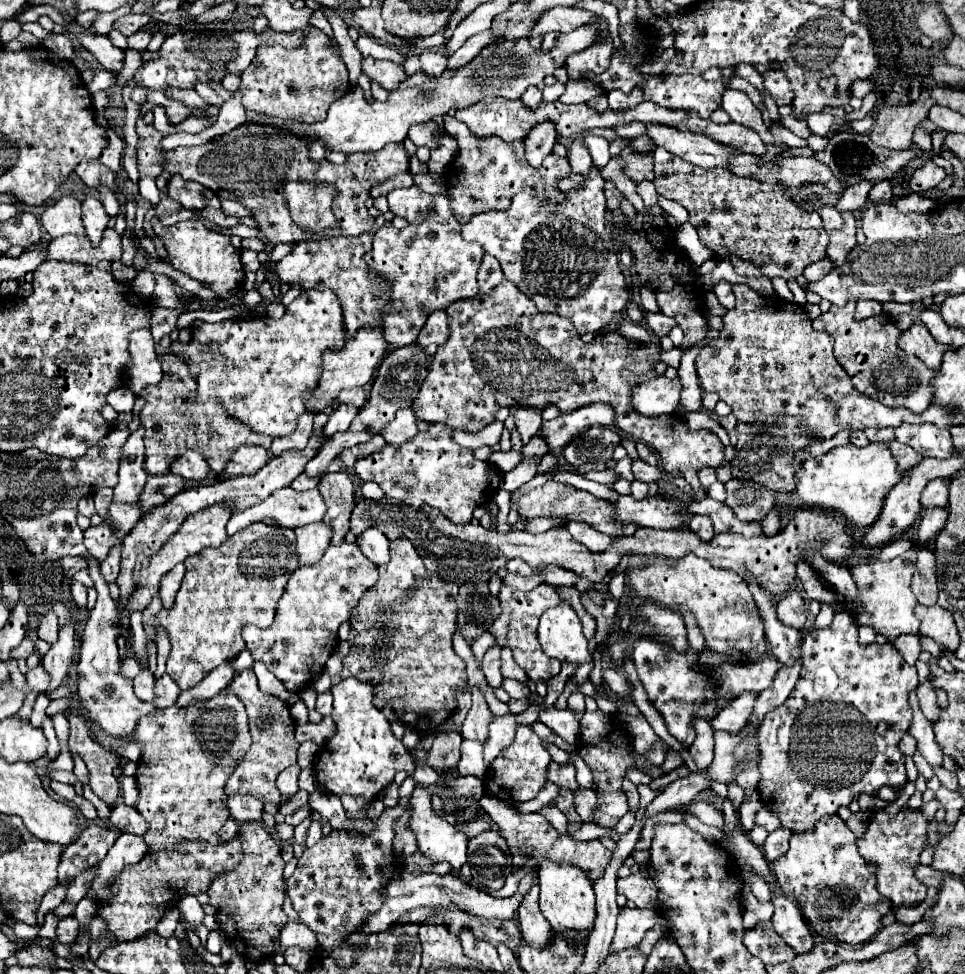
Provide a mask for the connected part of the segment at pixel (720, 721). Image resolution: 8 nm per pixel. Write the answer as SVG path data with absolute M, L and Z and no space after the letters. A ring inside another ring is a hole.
M754 692L740 694L730 706L720 710L716 720L712 720L712 728L724 730L724 732L730 732L730 734L738 734L740 728L744 728L746 720L750 718L756 698L758 698L758 694L754 694Z

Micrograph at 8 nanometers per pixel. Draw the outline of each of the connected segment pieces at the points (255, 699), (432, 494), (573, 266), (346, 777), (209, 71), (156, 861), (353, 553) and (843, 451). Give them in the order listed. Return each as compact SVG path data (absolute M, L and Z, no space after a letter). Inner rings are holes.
M244 670L240 674L234 676L234 680L224 688L224 692L232 692L236 694L248 712L248 724L250 724L250 734L252 734L252 746L246 752L246 756L242 758L242 762L236 766L234 774L228 778L228 784L224 786L224 792L228 796L232 794L250 794L256 796L262 802L284 802L284 798L280 796L274 780L278 776L278 772L282 772L284 768L288 768L290 764L296 762L296 750L298 750L298 742L294 738L294 728L296 722L290 716L288 704L282 702L276 696L264 694L258 688L256 676L252 670Z
M432 424L426 434L418 432L402 446L386 444L382 450L356 462L356 474L364 482L376 482L386 496L406 498L416 496L432 508L438 508L452 524L468 524L476 506L488 504L500 484L502 470L488 462L476 460L472 450L460 448L450 440L452 430L444 424Z
M592 166L590 176L594 178L586 178L582 186L564 192L566 198L562 202L552 202L548 198L540 200L540 196L536 198L530 194L516 194L508 210L488 210L474 214L466 224L462 224L464 240L480 242L484 250L500 262L504 276L514 282L520 292L534 300L540 310L570 318L580 336L602 330L614 318L614 314L624 310L628 302L628 286L620 270L616 242L606 234L604 178L596 166Z
M346 678L332 686L332 696L332 720L336 722L338 732L320 750L316 762L316 780L328 792L340 798L348 818L366 818L370 804L394 780L394 772L406 770L408 776L412 776L416 766L404 744L394 737L386 716L372 704L372 684Z
M266 28L262 34L252 30L244 32L230 32L230 30L190 30L190 32L176 32L168 36L160 48L160 58L144 62L136 72L136 80L140 86L148 90L194 90L196 82L210 84L222 82L224 74L242 74L254 60L256 50L260 44L284 44L288 48L296 48L300 44L302 30L296 32L274 32Z
M238 838L212 846L206 840L178 840L172 850L146 852L138 864L124 868L118 880L118 892L110 900L110 906L98 908L98 914L112 924L112 932L120 936L120 942L130 942L144 932L154 932L160 918L176 906L184 896L198 896L208 892L212 878L224 872L232 872L244 858L242 842Z
M344 540L338 546L328 546L316 564L306 564L294 570L270 628L244 628L242 636L252 658L264 662L290 692L302 692L304 686L312 684L324 670L328 656L338 644L338 626L350 618L360 596L376 584L376 576L376 566L360 552L358 544Z
M884 442L870 444L866 448L856 448L850 444L806 460L796 472L794 492L804 506L820 506L822 510L840 512L846 518L848 528L862 530L876 520L884 496L894 488L898 480L900 476L896 472L896 460Z

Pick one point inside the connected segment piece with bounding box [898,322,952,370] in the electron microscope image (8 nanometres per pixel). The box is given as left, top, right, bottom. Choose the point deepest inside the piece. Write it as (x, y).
(917, 341)

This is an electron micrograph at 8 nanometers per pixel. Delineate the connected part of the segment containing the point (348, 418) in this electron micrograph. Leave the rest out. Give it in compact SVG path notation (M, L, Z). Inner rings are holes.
M340 404L340 406L330 414L328 424L324 426L324 434L326 434L326 438L332 438L336 432L344 432L344 430L348 430L348 426L350 426L350 422L354 420L356 414L358 414L358 408L348 406L348 404Z

